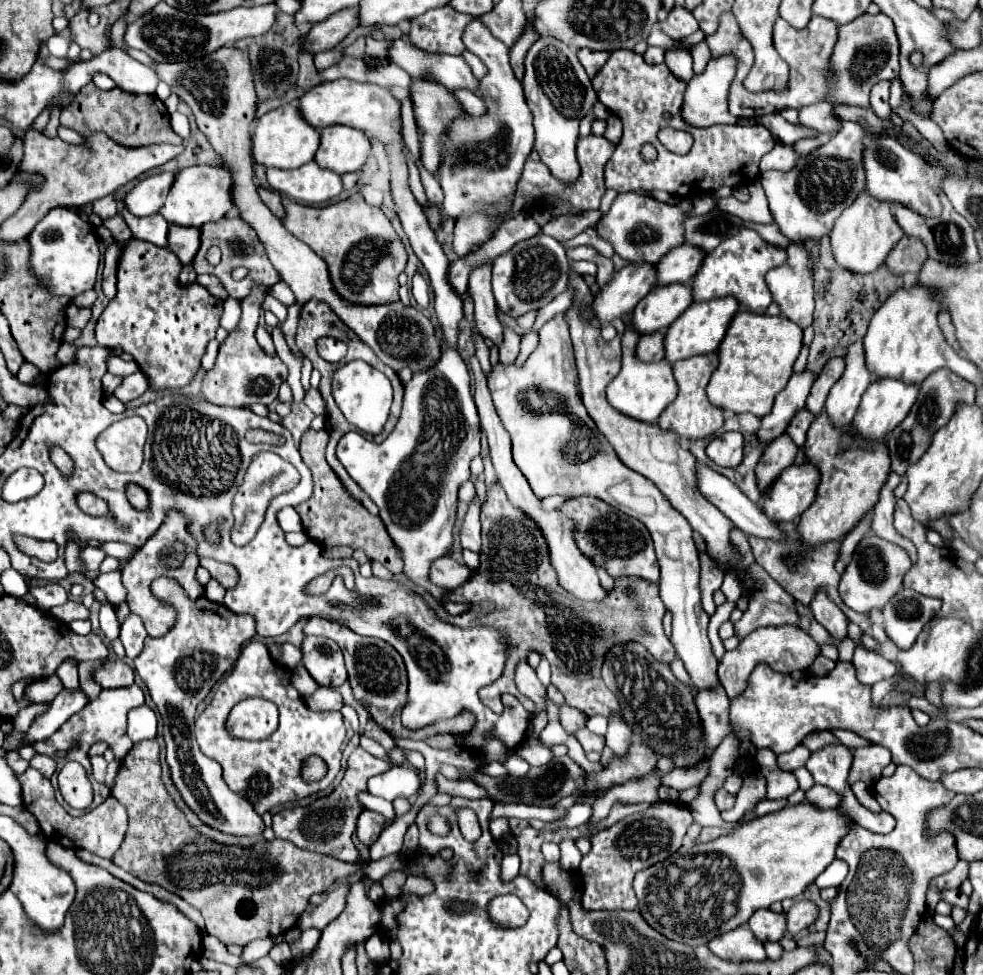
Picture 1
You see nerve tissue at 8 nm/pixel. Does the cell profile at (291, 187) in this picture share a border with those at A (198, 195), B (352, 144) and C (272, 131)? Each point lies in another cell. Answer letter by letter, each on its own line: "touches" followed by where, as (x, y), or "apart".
A: apart
B: touches (326, 168)
C: touches (291, 168)

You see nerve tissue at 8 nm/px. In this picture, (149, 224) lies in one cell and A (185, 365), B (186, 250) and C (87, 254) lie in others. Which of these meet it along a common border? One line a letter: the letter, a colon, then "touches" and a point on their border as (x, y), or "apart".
A: touches (150, 242)
B: touches (167, 235)
C: apart

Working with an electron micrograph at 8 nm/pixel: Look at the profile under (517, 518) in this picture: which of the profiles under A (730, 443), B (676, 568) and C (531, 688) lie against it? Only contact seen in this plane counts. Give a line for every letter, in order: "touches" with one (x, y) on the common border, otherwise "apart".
A: apart
B: touches (661, 598)
C: touches (519, 690)

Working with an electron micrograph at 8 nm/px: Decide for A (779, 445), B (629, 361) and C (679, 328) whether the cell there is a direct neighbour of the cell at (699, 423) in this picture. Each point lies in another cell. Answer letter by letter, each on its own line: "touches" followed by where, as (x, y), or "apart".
A: apart
B: touches (676, 395)
C: touches (694, 355)

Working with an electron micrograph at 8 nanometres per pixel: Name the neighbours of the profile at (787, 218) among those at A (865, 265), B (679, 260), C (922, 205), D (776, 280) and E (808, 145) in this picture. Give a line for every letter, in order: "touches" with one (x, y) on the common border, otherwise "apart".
A: touches (844, 209)
B: apart
C: touches (862, 162)
D: touches (799, 241)
E: touches (812, 150)

